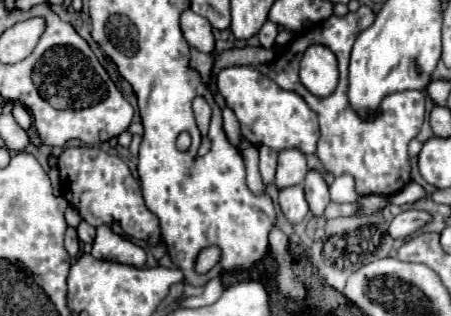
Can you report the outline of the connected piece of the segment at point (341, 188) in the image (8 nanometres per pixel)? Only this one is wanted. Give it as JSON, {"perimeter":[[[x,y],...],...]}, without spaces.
{"perimeter":[[[339,176],[329,188],[331,202],[355,202],[359,200],[359,194],[355,192],[355,182],[351,176]]]}

